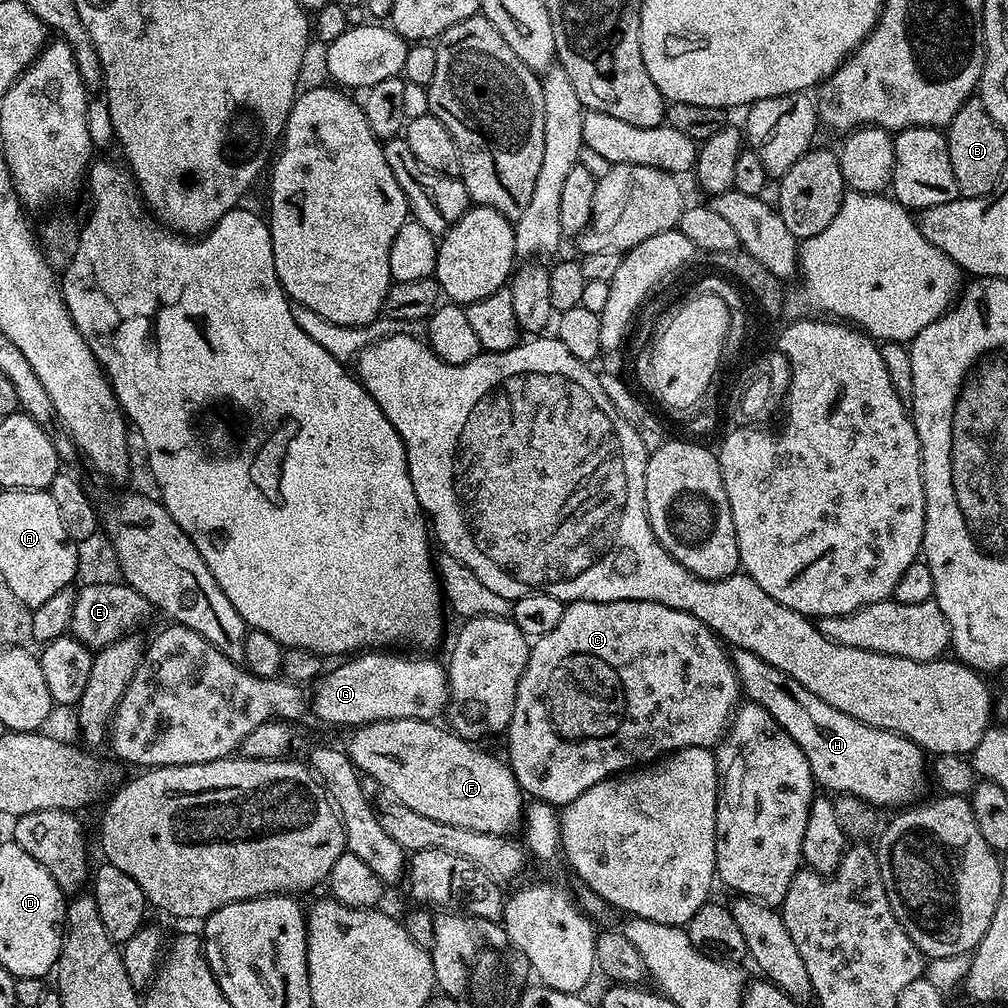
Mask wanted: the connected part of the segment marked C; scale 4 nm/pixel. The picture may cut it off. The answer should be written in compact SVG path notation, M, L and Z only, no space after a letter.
M573 600L565 607L562 622L558 622L558 626L550 630L550 634L535 637L534 643L528 649L526 670L518 682L518 694L514 698L514 714L510 718L506 733L506 739L508 739L506 763L512 768L513 776L517 779L517 784L525 797L541 804L563 806L574 802L578 794L586 794L590 786L610 776L655 761L669 752L678 751L679 748L715 749L741 700L740 680L732 665L729 649L715 632L689 612L674 610L670 606L662 606L658 602L645 600L619 600L618 602Z

